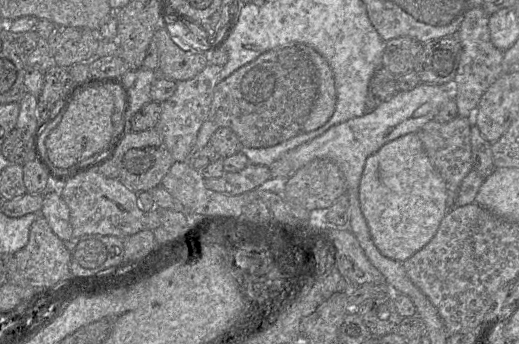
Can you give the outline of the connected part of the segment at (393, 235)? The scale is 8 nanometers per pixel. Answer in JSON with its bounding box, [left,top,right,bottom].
[359,133,448,262]

